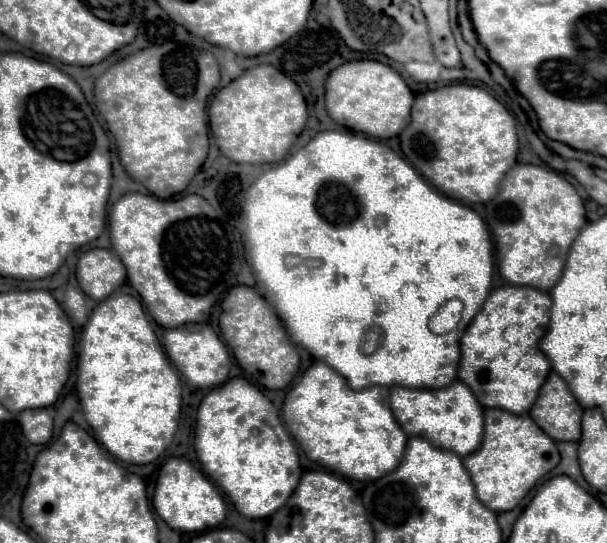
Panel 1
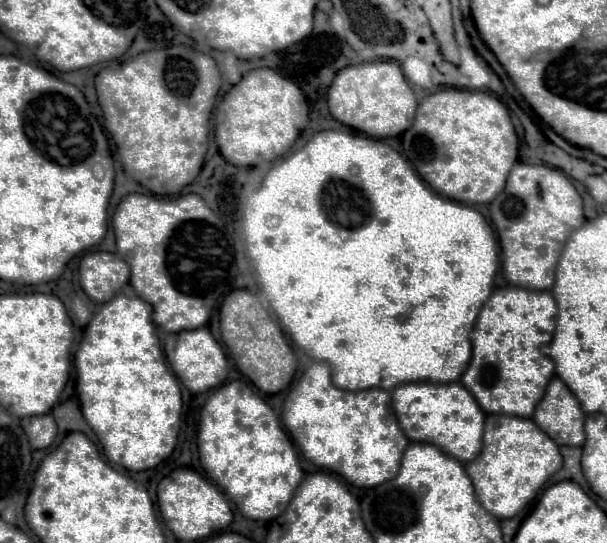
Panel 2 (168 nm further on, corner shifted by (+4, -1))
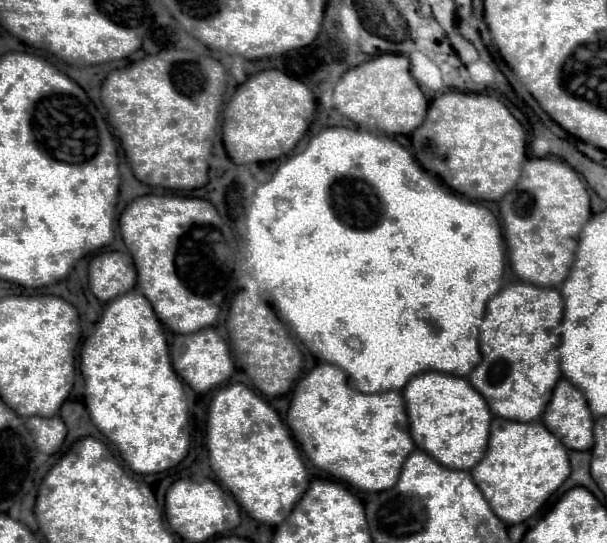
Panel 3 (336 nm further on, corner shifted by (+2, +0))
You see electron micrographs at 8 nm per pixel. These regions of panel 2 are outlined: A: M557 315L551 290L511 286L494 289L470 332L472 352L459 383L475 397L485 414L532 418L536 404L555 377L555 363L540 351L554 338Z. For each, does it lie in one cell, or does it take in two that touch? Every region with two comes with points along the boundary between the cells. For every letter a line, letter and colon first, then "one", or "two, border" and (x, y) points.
A: one

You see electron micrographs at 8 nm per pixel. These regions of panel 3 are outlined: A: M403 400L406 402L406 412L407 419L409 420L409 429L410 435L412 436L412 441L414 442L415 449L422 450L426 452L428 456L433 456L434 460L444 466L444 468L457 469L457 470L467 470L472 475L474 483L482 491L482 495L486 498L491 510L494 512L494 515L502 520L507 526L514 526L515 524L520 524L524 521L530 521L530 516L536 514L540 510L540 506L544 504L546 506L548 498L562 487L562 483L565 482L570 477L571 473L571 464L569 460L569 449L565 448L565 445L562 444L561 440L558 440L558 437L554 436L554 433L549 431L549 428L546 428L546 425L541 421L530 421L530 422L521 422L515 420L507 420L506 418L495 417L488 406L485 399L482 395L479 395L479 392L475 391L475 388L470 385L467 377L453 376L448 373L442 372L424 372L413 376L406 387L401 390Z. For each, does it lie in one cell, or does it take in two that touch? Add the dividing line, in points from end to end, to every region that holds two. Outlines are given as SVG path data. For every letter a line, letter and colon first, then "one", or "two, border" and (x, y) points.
A: two, border (494, 416), (490, 421), (486, 449), (483, 456), (468, 470)

